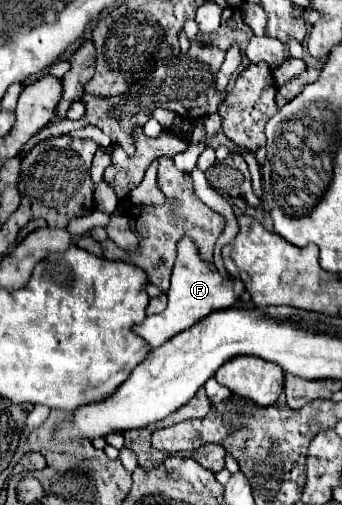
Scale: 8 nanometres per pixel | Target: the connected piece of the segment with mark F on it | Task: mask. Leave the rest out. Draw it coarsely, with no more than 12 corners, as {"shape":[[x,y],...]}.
{"shape":[[180,239],[168,307],[132,331],[152,349],[232,307],[240,279],[222,279]]}

